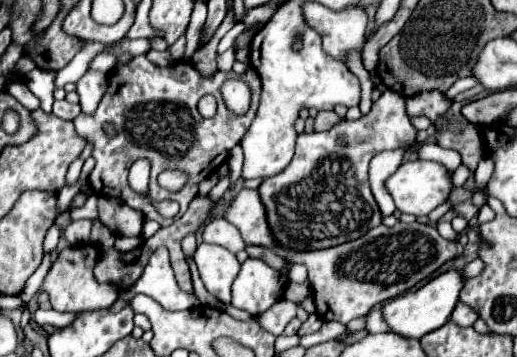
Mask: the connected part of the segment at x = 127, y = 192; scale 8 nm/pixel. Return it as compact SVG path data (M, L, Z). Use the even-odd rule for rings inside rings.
M135 56L127 66L113 70L109 74L109 88L105 96L99 102L99 108L93 116L79 114L75 118L75 126L79 128L79 134L85 140L93 140L93 158L97 160L95 168L89 175L88 181L93 192L99 196L113 196L121 198L125 204L129 204L135 210L143 210L147 218L157 220L161 226L173 224L177 218L181 218L189 206L189 202L197 196L197 186L203 178L215 172L223 164L225 158L229 158L229 152L233 146L241 142L245 132L249 130L261 96L261 78L259 74L247 66L247 84L253 88L253 104L245 116L233 116L225 110L219 88L225 80L239 78L233 70L221 72L217 70L211 76L203 76L191 62L173 62L167 68L159 68L151 64L145 56ZM213 94L217 98L217 114L209 120L201 118L197 112L197 102L201 96ZM101 124L113 124L115 136L107 136ZM147 158L151 162L151 200L177 200L181 210L175 218L163 218L153 202L147 198L135 194L127 182L129 168L135 160ZM163 170L183 170L187 172L189 180L185 188L179 192L171 192L159 186L157 176Z

